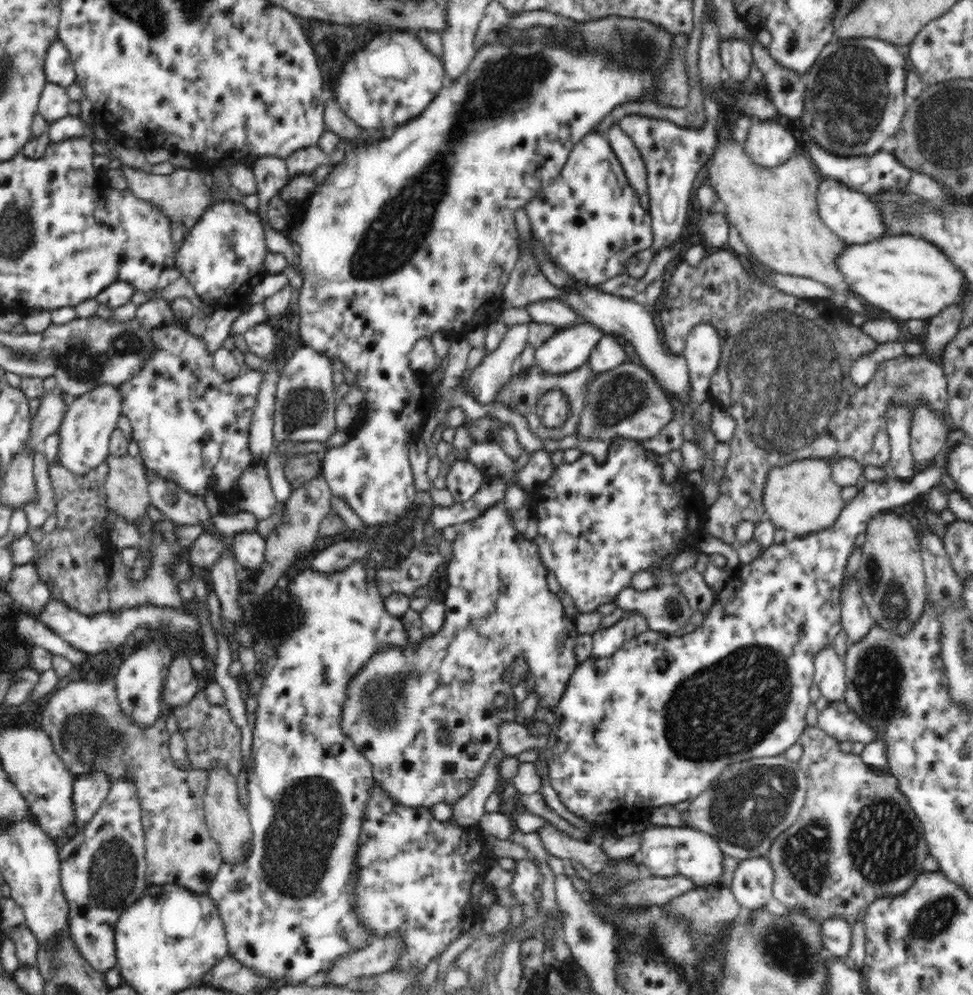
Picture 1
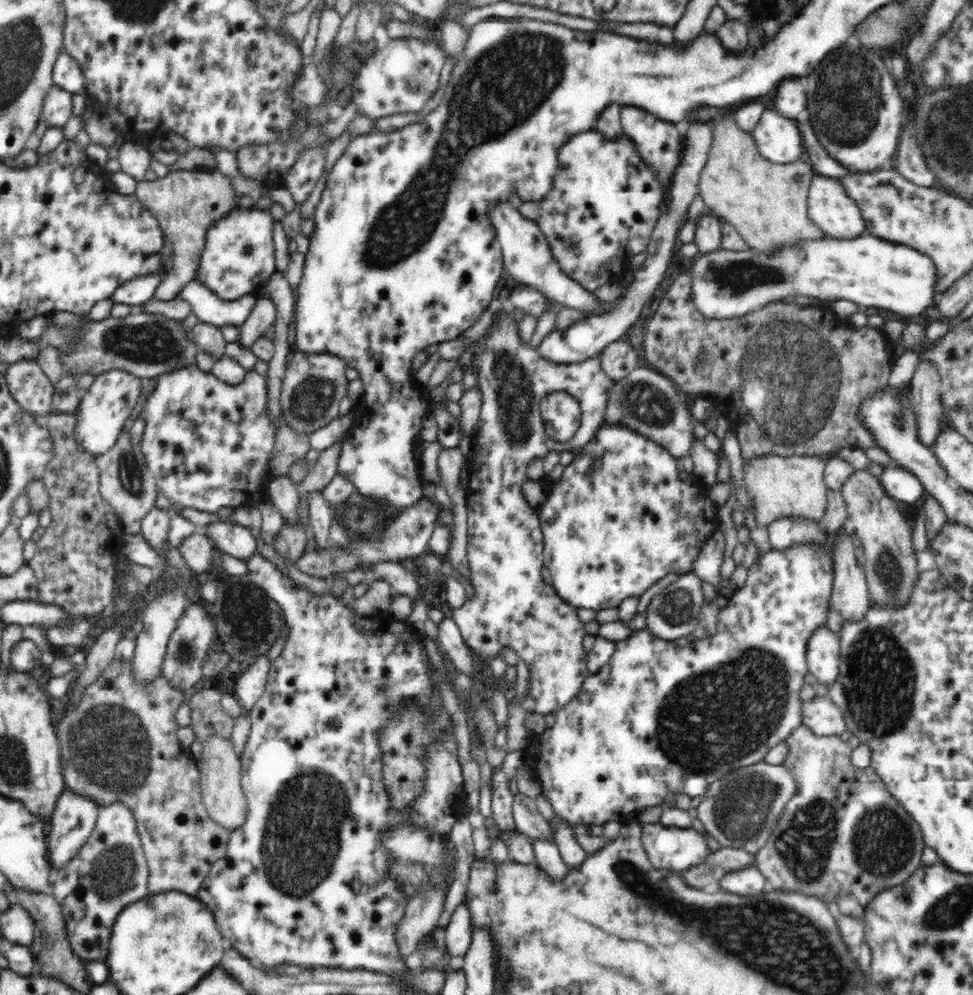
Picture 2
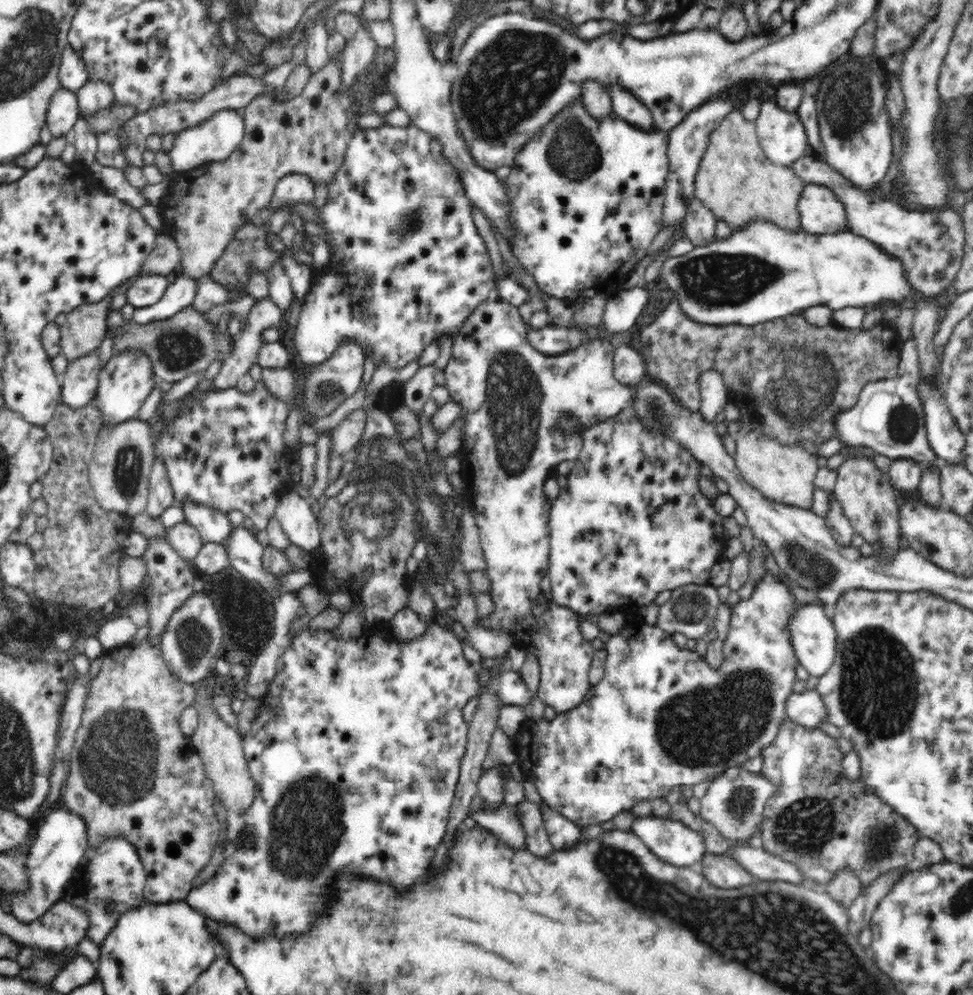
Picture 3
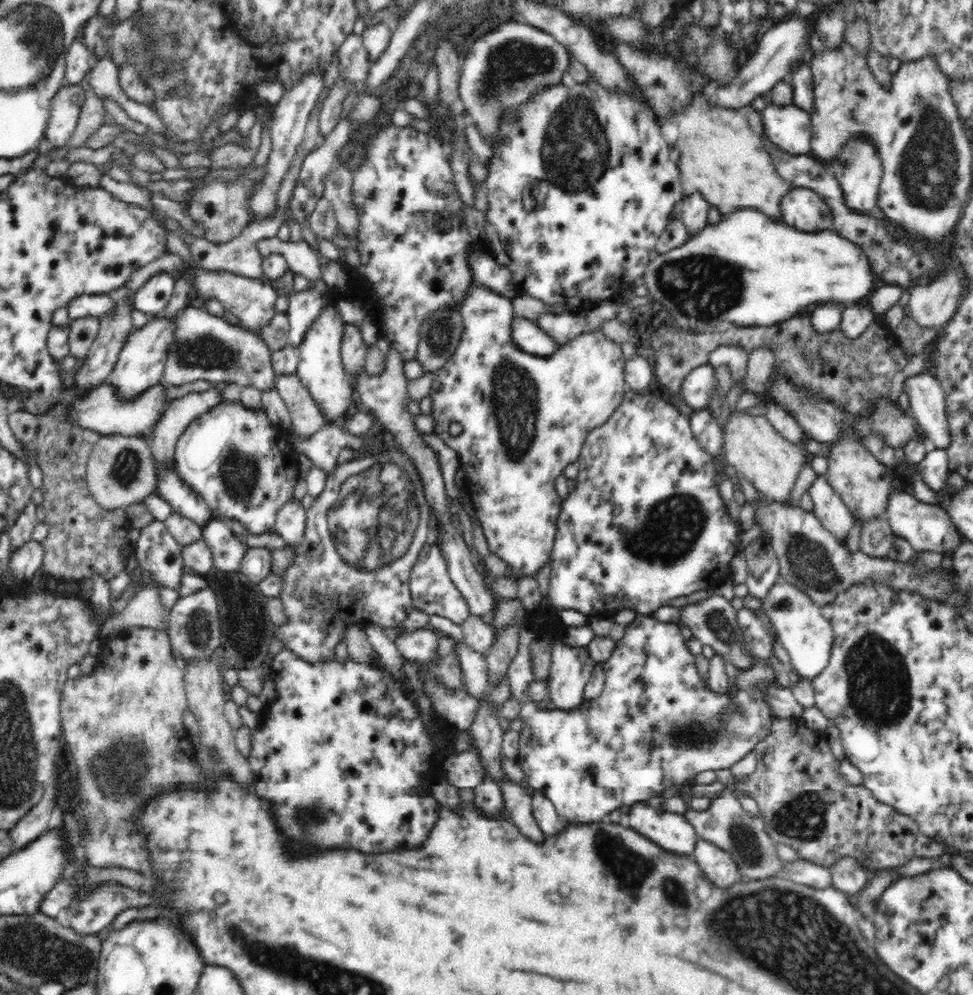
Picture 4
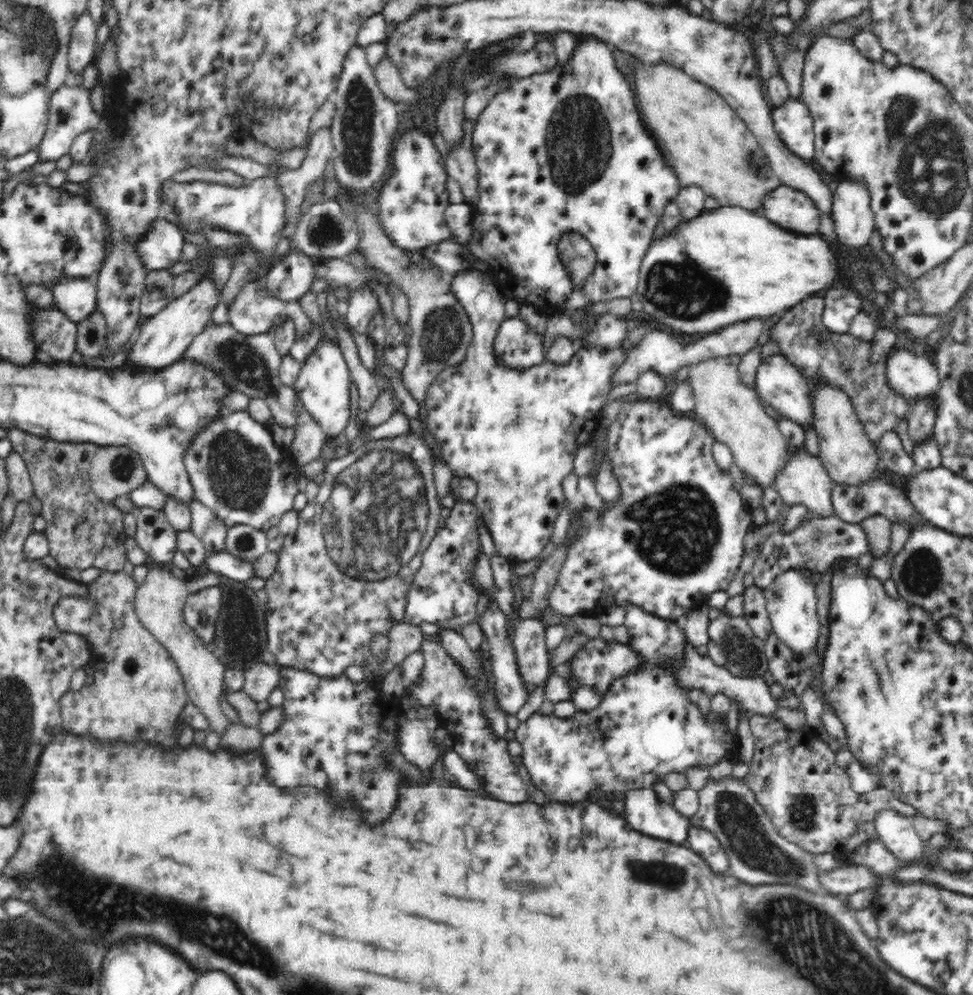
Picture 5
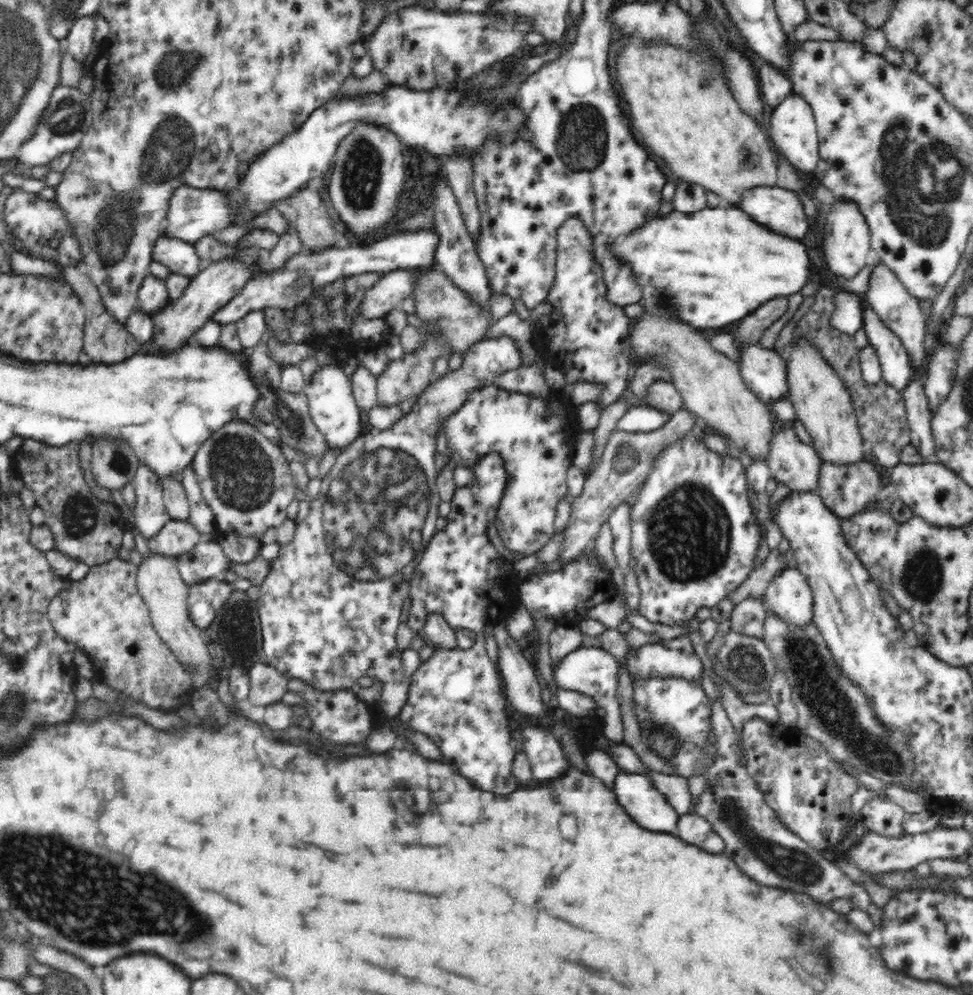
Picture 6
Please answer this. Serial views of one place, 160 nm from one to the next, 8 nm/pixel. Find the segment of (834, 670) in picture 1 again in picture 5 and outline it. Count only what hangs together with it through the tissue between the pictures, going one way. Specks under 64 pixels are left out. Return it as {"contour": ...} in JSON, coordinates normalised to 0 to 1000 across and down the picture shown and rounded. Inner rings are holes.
{"contour":[[[813,572],[802,577],[791,589],[783,593],[794,637],[806,645],[819,661],[837,656],[843,639],[837,590],[825,581],[822,575]]]}

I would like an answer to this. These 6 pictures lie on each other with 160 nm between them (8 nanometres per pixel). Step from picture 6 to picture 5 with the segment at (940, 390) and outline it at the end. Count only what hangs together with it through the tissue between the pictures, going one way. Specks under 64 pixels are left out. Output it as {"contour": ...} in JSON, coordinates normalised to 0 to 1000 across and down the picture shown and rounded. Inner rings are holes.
{"contour":[[[960,401],[941,402],[936,405],[936,413],[933,417],[932,435],[939,443],[939,448],[959,438],[959,428],[963,405]]]}

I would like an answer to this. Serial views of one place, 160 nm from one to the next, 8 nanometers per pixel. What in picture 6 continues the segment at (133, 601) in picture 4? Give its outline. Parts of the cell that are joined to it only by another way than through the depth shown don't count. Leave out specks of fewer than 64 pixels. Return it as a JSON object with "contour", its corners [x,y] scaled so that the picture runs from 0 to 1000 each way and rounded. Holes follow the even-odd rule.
{"contour":[[[152,559],[147,561],[146,569],[142,571],[141,592],[152,610],[156,629],[163,641],[181,658],[181,661],[188,668],[199,670],[199,684],[197,685],[197,695],[203,694],[210,689],[214,689],[216,684],[226,673],[219,669],[218,660],[214,657],[214,651],[210,649],[207,633],[197,625],[193,617],[194,588],[185,580],[182,563],[179,560]]]}

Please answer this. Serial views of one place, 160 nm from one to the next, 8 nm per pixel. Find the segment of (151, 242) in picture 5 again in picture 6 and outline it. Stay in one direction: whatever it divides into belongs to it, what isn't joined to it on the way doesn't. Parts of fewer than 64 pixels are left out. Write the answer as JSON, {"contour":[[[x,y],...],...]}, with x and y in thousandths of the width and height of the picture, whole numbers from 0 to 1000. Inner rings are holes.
{"contour":[[[170,234],[160,241],[155,258],[174,269],[175,274],[188,275],[195,279],[205,274],[209,265],[199,246]]]}

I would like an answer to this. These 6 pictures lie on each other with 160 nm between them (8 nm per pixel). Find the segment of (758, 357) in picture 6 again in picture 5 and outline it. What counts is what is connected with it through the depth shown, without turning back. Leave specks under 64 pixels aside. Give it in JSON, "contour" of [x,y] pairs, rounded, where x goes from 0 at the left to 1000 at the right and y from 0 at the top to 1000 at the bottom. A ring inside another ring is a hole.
{"contour":[[[804,356],[786,360],[778,370],[776,389],[783,403],[797,410],[797,416],[808,419],[828,432],[838,432],[836,426],[835,403],[831,402],[830,383],[810,360]]]}

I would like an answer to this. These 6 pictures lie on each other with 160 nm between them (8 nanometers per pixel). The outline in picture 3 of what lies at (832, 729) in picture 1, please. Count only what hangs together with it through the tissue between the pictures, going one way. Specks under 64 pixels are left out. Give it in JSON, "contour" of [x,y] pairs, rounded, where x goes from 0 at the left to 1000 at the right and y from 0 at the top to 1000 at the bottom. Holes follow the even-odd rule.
{"contour":[[[840,692],[829,693],[825,696],[814,696],[808,707],[808,716],[811,724],[830,733],[845,734],[845,729],[851,727],[852,724],[847,705]]]}

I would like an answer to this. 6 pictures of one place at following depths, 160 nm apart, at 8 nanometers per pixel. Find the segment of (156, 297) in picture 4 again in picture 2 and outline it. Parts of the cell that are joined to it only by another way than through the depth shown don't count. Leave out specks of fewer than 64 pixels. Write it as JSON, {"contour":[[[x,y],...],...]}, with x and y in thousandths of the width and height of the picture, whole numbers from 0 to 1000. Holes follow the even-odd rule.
{"contour":[[[150,276],[140,278],[132,283],[121,286],[115,293],[113,302],[117,306],[127,306],[135,310],[142,309],[157,301],[160,287],[164,285],[166,276]]]}

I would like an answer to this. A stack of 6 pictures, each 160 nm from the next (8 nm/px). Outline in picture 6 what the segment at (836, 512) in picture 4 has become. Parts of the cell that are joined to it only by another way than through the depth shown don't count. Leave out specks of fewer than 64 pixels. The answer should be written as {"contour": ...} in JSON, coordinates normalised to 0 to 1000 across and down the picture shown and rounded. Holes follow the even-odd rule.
{"contour":[[[800,426],[792,444],[792,451],[789,460],[789,475],[791,481],[798,486],[808,487],[812,495],[815,493],[829,494],[842,491],[842,476],[846,463],[834,446],[824,444],[814,429],[808,426]]]}

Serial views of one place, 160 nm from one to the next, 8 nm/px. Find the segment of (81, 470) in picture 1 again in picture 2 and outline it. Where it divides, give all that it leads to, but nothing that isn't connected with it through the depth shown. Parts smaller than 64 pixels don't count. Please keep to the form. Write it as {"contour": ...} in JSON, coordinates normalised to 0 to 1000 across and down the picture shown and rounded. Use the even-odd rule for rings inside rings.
{"contour":[[[112,372],[99,377],[87,397],[84,398],[81,410],[76,414],[76,443],[92,459],[101,460],[112,453],[125,436],[127,424],[142,406],[146,381],[135,374]]]}

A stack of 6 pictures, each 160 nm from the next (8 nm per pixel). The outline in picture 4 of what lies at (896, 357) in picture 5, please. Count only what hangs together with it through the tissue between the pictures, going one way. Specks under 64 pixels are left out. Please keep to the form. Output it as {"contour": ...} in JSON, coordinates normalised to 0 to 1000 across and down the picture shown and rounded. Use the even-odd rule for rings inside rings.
{"contour":[[[945,375],[931,382],[928,392],[934,398],[936,416],[945,431],[962,451],[972,452],[977,444],[972,412],[972,395],[957,375]]]}

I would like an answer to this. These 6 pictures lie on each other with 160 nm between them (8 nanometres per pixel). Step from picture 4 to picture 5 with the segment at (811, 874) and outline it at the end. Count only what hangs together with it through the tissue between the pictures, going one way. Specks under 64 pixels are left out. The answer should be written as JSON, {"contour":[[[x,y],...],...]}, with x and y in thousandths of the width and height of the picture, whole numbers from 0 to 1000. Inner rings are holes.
{"contour":[[[876,869],[874,871],[859,871],[854,875],[842,875],[842,885],[852,897],[871,901],[888,894],[888,892],[900,891],[898,877],[890,871]]]}

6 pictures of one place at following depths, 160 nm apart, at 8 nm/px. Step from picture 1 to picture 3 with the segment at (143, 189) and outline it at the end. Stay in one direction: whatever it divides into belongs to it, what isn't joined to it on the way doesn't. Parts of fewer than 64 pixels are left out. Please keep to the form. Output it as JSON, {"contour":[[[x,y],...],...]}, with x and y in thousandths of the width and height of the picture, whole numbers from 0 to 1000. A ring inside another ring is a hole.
{"contour":[[[353,52],[347,59],[338,60],[333,67],[323,72],[311,92],[300,101],[286,103],[276,96],[265,96],[257,106],[250,108],[251,139],[242,153],[228,163],[216,163],[193,173],[180,173],[177,183],[171,188],[163,209],[166,216],[168,233],[181,242],[185,250],[185,266],[181,276],[203,281],[214,277],[220,263],[230,253],[236,239],[240,239],[243,229],[253,223],[263,222],[263,213],[280,203],[284,186],[298,174],[314,174],[325,183],[339,185],[341,177],[354,162],[358,147],[357,96],[351,83]]]}

